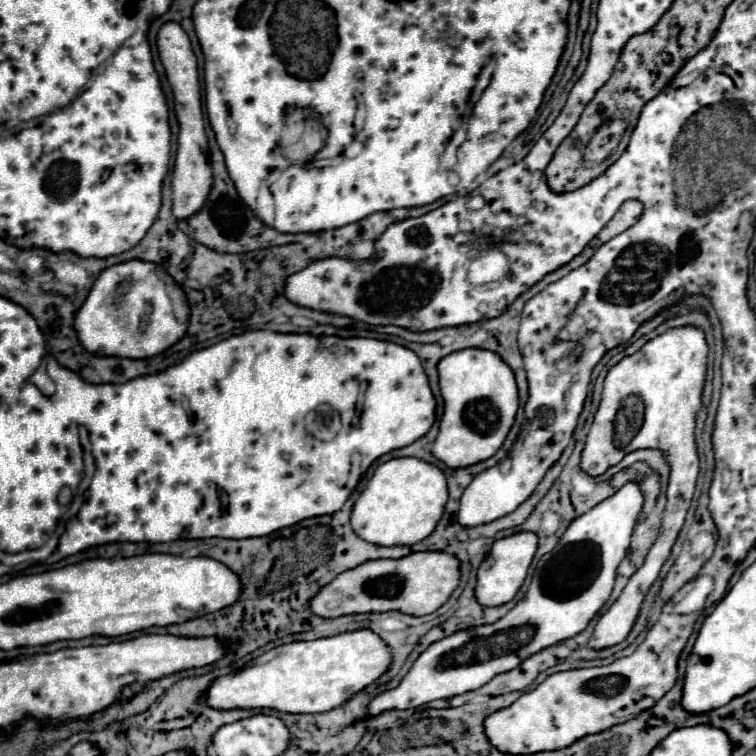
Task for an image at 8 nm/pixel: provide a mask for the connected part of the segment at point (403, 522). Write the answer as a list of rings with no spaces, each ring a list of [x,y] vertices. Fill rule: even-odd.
[[[415,457],[389,459],[381,463],[353,505],[351,527],[357,537],[373,545],[413,545],[429,537],[443,515],[449,499],[441,469]]]

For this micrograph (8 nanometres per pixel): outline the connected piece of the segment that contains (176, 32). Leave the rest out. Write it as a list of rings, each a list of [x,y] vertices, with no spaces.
[[[167,21],[161,25],[159,35],[157,35],[157,49],[159,49],[159,59],[167,73],[167,81],[173,89],[175,115],[179,121],[179,139],[177,139],[179,147],[177,147],[177,159],[173,165],[173,179],[171,179],[173,215],[177,219],[187,219],[203,207],[203,203],[209,195],[209,189],[213,185],[213,173],[211,173],[211,165],[209,165],[209,157],[207,157],[207,135],[205,135],[203,113],[201,113],[197,59],[191,51],[187,33],[175,21]]]

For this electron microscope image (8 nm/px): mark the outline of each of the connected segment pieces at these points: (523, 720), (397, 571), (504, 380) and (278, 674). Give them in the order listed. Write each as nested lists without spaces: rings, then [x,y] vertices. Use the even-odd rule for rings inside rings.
[[[691,581],[669,599],[659,621],[647,631],[645,641],[633,651],[633,655],[617,659],[609,667],[553,673],[509,707],[487,715],[485,737],[489,743],[509,755],[565,749],[585,735],[607,731],[609,727],[653,707],[677,681],[677,659],[691,635],[691,619],[677,615],[671,609],[689,593],[689,589]]]
[[[443,551],[411,553],[403,559],[375,559],[365,561],[349,571],[343,571],[327,583],[311,601],[315,615],[335,619],[351,613],[381,613],[401,611],[407,615],[429,615],[437,611],[453,589],[459,585],[459,559]]]
[[[485,349],[455,351],[439,361],[439,387],[441,387],[441,397],[443,397],[445,409],[443,409],[443,417],[439,421],[439,435],[433,443],[433,455],[451,469],[469,467],[473,463],[481,463],[481,461],[493,457],[497,453],[497,449],[503,445],[503,441],[515,421],[517,407],[519,407],[515,375],[509,369],[509,365],[493,351],[485,351]]]
[[[369,629],[315,641],[293,641],[259,655],[237,673],[213,679],[197,703],[219,711],[269,707],[281,713],[323,713],[349,701],[379,679],[389,669],[389,663],[387,643]]]

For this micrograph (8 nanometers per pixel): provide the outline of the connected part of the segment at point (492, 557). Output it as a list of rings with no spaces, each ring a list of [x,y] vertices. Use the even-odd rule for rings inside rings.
[[[513,533],[511,537],[497,539],[477,571],[477,585],[475,585],[477,603],[481,603],[485,607],[495,607],[495,605],[503,605],[503,603],[511,601],[525,581],[525,575],[533,561],[535,551],[537,551],[535,533]]]

